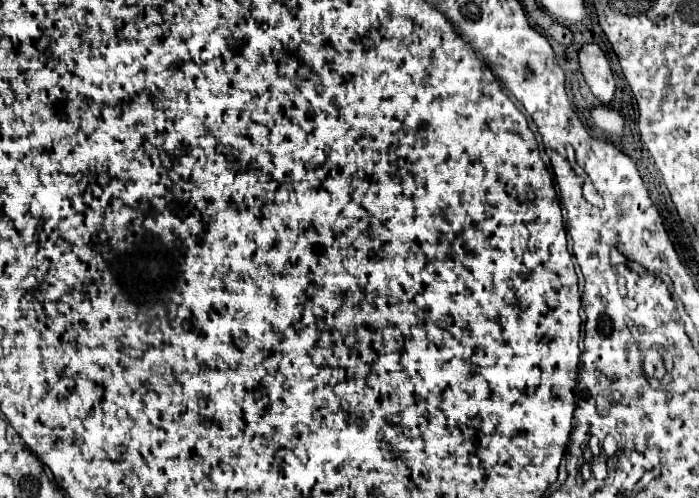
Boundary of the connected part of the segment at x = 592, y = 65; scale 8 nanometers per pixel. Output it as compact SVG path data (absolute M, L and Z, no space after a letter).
M584 44L578 50L578 60L580 60L580 70L582 70L592 94L600 102L608 104L614 96L616 82L614 82L612 68L610 68L602 48L598 44Z

